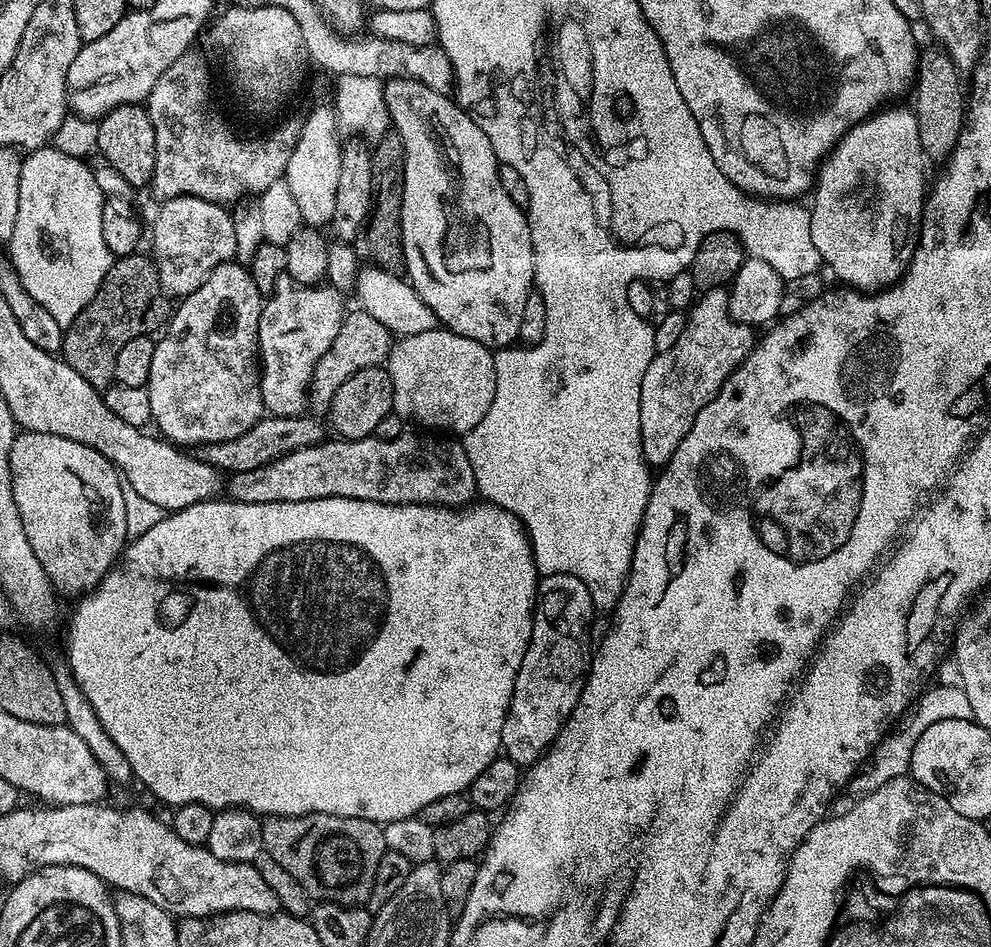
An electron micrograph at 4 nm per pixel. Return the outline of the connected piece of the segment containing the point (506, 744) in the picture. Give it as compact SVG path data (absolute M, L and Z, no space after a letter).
M559 572L553 576L543 577L536 590L536 613L532 615L532 633L530 646L526 646L526 658L522 658L522 666L518 670L518 678L514 678L514 694L510 698L510 706L506 714L506 722L502 726L503 755L521 766L531 766L552 747L556 735L568 720L584 689L584 681L588 679L588 670L592 666L594 640L592 644L592 612L594 605L590 598L590 590L582 578L574 574Z

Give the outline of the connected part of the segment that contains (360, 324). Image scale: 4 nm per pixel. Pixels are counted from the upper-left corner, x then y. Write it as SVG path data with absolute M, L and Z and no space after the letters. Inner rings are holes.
M359 310L349 311L338 330L338 338L334 338L334 342L330 344L330 350L318 362L312 375L311 411L316 414L327 413L332 407L332 399L338 386L342 386L354 374L358 374L358 370L381 367L391 354L393 343L393 332L388 330L382 322L370 318L370 314Z

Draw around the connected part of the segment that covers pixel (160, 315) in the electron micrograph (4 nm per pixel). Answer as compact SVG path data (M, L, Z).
M151 255L115 257L110 270L106 270L106 278L102 278L96 297L82 314L78 314L73 324L67 325L62 359L74 366L90 386L101 390L111 388L116 379L114 366L122 346L126 346L130 338L159 333L170 319L168 303L170 297L162 288L156 261Z

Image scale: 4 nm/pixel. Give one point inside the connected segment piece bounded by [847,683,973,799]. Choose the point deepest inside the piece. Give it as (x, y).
(891, 758)

